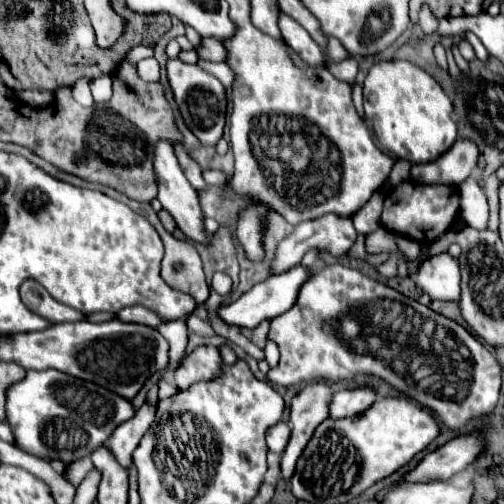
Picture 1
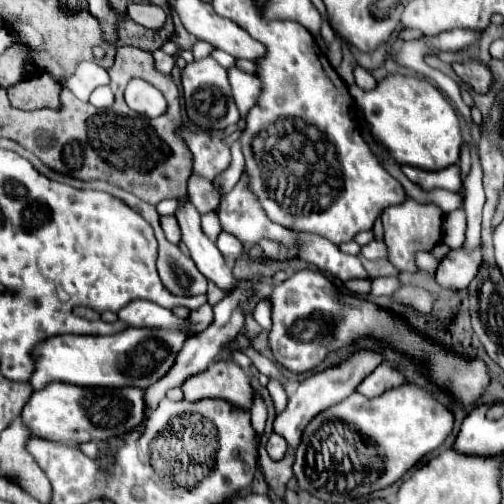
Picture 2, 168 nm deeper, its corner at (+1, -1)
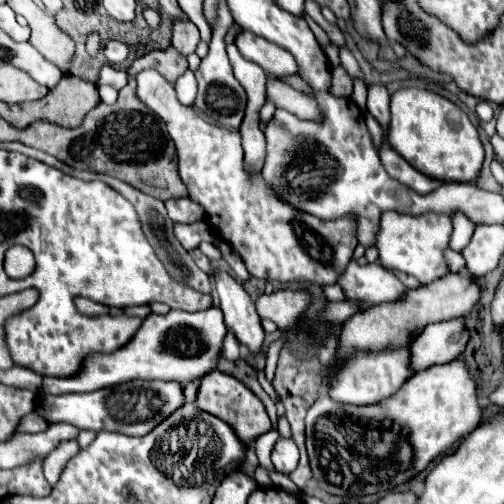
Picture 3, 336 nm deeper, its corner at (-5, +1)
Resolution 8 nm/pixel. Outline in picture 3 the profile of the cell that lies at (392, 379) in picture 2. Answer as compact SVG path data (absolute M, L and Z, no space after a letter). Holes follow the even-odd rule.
M456 317L442 323L430 323L410 349L414 371L454 361L464 353L468 339L470 335L466 333L464 317Z

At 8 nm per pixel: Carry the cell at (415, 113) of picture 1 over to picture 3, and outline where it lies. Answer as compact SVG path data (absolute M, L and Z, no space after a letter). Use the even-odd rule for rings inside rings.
M406 87L392 95L390 111L392 111L392 119L390 119L388 141L414 169L418 169L426 177L438 179L442 183L452 183L452 181L470 183L470 181L478 179L478 175L482 171L482 163L484 163L484 147L480 143L476 127L470 123L468 115L458 105L454 105L452 101L448 101L436 93L416 89L416 87Z

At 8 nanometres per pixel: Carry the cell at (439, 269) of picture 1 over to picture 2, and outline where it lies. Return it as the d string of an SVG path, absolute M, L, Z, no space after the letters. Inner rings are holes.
M452 249L436 269L436 283L450 291L462 291L474 279L474 273L482 265L482 251Z

